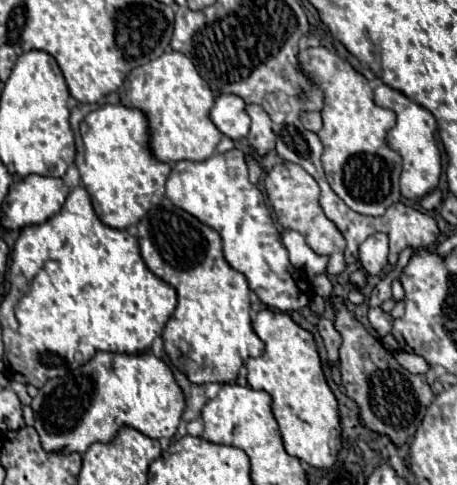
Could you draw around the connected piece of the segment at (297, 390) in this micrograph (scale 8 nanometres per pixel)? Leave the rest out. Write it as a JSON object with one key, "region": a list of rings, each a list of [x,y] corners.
{"region":[[[277,309],[259,311],[255,315],[253,329],[259,335],[259,339],[265,343],[265,353],[261,357],[255,357],[255,359],[251,357],[251,359],[245,361],[247,381],[253,389],[263,389],[271,395],[273,415],[279,423],[287,453],[305,461],[305,463],[309,463],[309,465],[313,465],[313,467],[319,467],[319,469],[331,467],[337,459],[337,453],[341,451],[341,419],[339,419],[337,399],[335,399],[333,391],[329,389],[329,385],[325,381],[321,359],[319,359],[313,335],[307,329],[303,329],[301,325],[297,325],[287,313],[277,311]]]}

